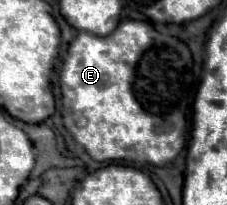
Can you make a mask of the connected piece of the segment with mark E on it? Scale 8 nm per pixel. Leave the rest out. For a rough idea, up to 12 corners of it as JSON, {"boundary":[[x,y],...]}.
{"boundary":[[145,21],[79,33],[63,123],[95,161],[165,167],[197,85]]}

